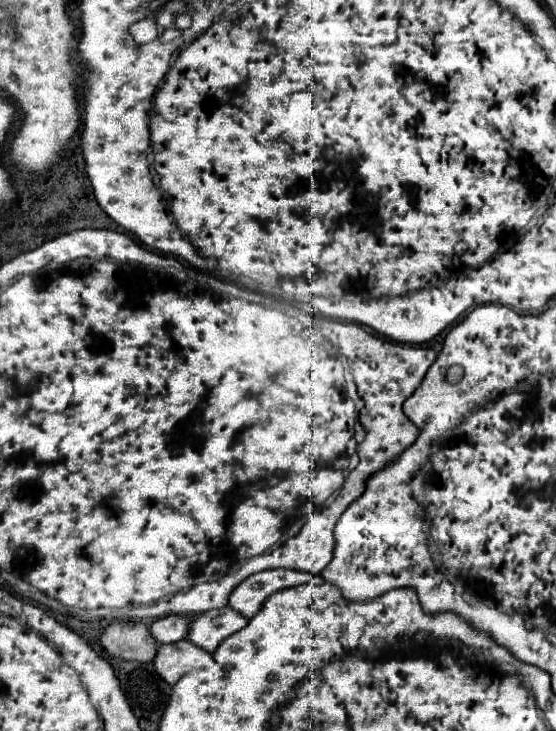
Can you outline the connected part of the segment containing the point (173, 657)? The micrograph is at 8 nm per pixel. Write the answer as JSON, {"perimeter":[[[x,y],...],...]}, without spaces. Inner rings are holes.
{"perimeter":[[[181,640],[175,644],[161,644],[155,658],[157,672],[171,686],[177,684],[177,680],[183,674],[195,668],[209,668],[211,664],[213,656],[189,640]]]}

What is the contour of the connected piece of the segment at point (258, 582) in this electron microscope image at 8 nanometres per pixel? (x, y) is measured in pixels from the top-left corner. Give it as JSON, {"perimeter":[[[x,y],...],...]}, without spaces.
{"perimeter":[[[263,570],[243,580],[229,596],[229,606],[241,612],[245,618],[253,618],[265,600],[285,588],[293,588],[311,582],[313,574],[299,570]]]}

